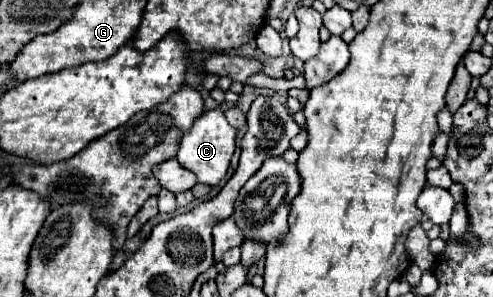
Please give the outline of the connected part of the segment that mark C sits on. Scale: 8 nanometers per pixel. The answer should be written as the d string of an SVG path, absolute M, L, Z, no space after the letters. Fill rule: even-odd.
M219 107L213 111L205 111L195 121L195 127L191 127L191 131L187 131L187 135L183 135L181 149L177 153L177 161L183 167L187 167L189 171L193 171L197 181L207 183L207 185L217 185L229 169L229 161L235 151L235 135L237 135L235 127L231 127L227 123L227 119Z

